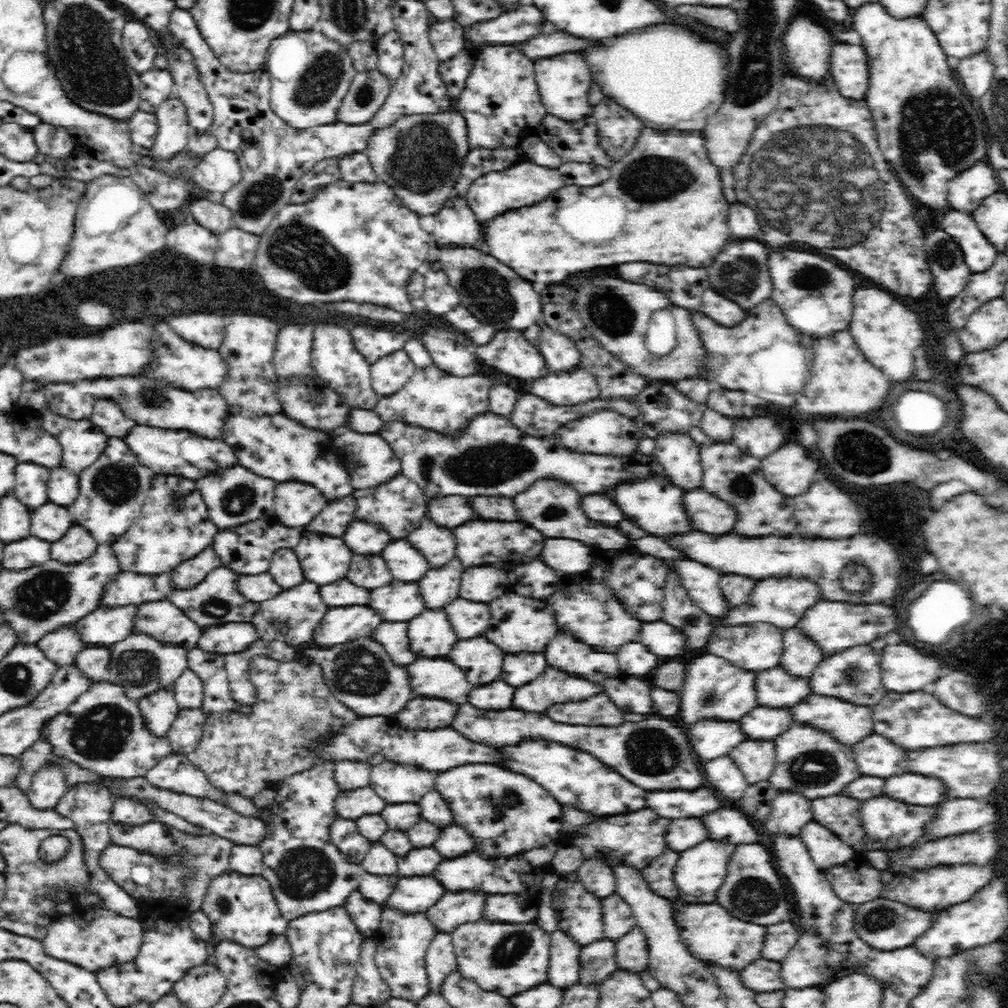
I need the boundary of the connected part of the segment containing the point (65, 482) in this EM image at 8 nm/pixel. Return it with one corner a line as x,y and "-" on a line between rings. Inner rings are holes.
63,466
51,468
47,493
52,503
67,507
78,498
79,490
79,475

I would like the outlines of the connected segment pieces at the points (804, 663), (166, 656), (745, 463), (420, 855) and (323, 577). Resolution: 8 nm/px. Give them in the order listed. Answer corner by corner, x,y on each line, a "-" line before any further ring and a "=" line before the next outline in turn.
797,626
786,628
783,635
784,650
779,666
786,668
792,676
811,677
826,654
815,640
806,636
=
132,633
126,640
111,645
110,649
112,666
109,668
108,681
120,685
132,699
148,696
160,688
172,685
189,668
187,648
156,640
150,633
=
728,441
716,444
702,444
702,476
700,488
714,496
734,504
739,511
739,522
735,524
736,532
748,533
751,536
764,536
765,533
786,534
796,528
794,518
795,502
793,496
778,492
765,478
761,469
761,459
749,454
742,454
742,448
=
432,847
416,848
404,857
398,857
398,873
406,876
428,876
436,871
442,864
444,854
=
305,530
293,548
306,579
324,586
347,576
354,552
342,537

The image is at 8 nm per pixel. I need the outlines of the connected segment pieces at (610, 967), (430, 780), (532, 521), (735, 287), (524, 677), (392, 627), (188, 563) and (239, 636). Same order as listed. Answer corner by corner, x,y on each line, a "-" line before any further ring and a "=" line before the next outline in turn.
600,938
583,945
580,953
579,981
602,983
618,969
616,940
=
382,761
370,771
370,788
376,790
387,804
419,803
420,800
434,791
440,772
420,768
418,765
404,764
398,761
=
555,477
554,480
536,480
532,488
514,498
516,508
520,508
520,516
524,516
524,522
528,522
536,530
542,530
546,538
568,536
574,540
583,540
585,546
595,550
620,550
627,546
628,540
617,530
590,520
580,508
580,502
582,494
578,494
567,481
556,480
=
756,238
746,239
746,242
740,244
729,243
708,268
712,289
716,288
720,294
728,294
728,300
735,301
744,309
756,307
771,299
773,282
768,269
768,254
770,250
764,246
764,242
756,242
=
528,652
508,654
508,660
504,660
502,680
508,684
522,686
534,680
538,674
542,674
546,666
548,666
547,658
543,652
538,652
538,656
=
388,620
380,624
373,634
375,639
391,653
395,664
409,665
420,658
420,654
416,654
411,649
408,629
409,624
406,621
=
212,546
204,548
200,554
185,560
171,570
172,580
175,581
176,588
189,589
196,586
198,582
204,580
205,576
221,565
221,560
=
251,622
222,624
205,628
197,647
206,652
229,655
246,650
252,643
260,640
259,638
259,629

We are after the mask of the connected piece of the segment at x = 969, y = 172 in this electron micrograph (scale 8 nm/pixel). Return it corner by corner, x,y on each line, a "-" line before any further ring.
986,161
959,172
947,187
948,204
966,212
973,212
987,196
1002,190
997,171

